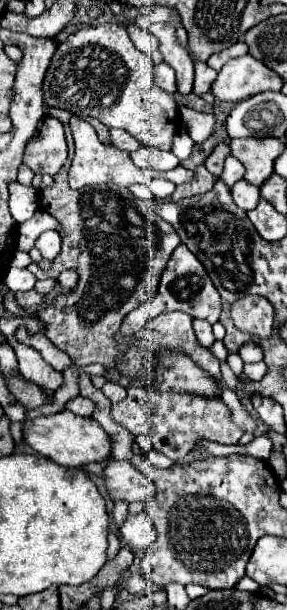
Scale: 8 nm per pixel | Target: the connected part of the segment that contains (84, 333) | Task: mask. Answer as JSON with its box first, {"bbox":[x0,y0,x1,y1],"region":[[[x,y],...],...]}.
{"bbox":[27,161,180,383],"region":[[[70,161],[54,175],[54,185],[40,191],[40,209],[46,209],[64,227],[62,251],[54,261],[52,269],[41,269],[31,263],[27,269],[37,280],[57,279],[64,269],[74,269],[78,273],[78,283],[70,293],[56,295],[50,303],[44,303],[36,315],[46,323],[48,339],[70,355],[78,367],[90,363],[100,363],[106,367],[108,383],[130,383],[122,379],[112,363],[118,359],[120,351],[114,343],[114,335],[124,319],[124,315],[138,307],[138,297],[142,295],[142,277],[160,277],[174,247],[180,245],[174,227],[164,223],[148,205],[136,199],[126,187],[120,185],[100,185],[96,189],[70,191],[68,185]]]}

